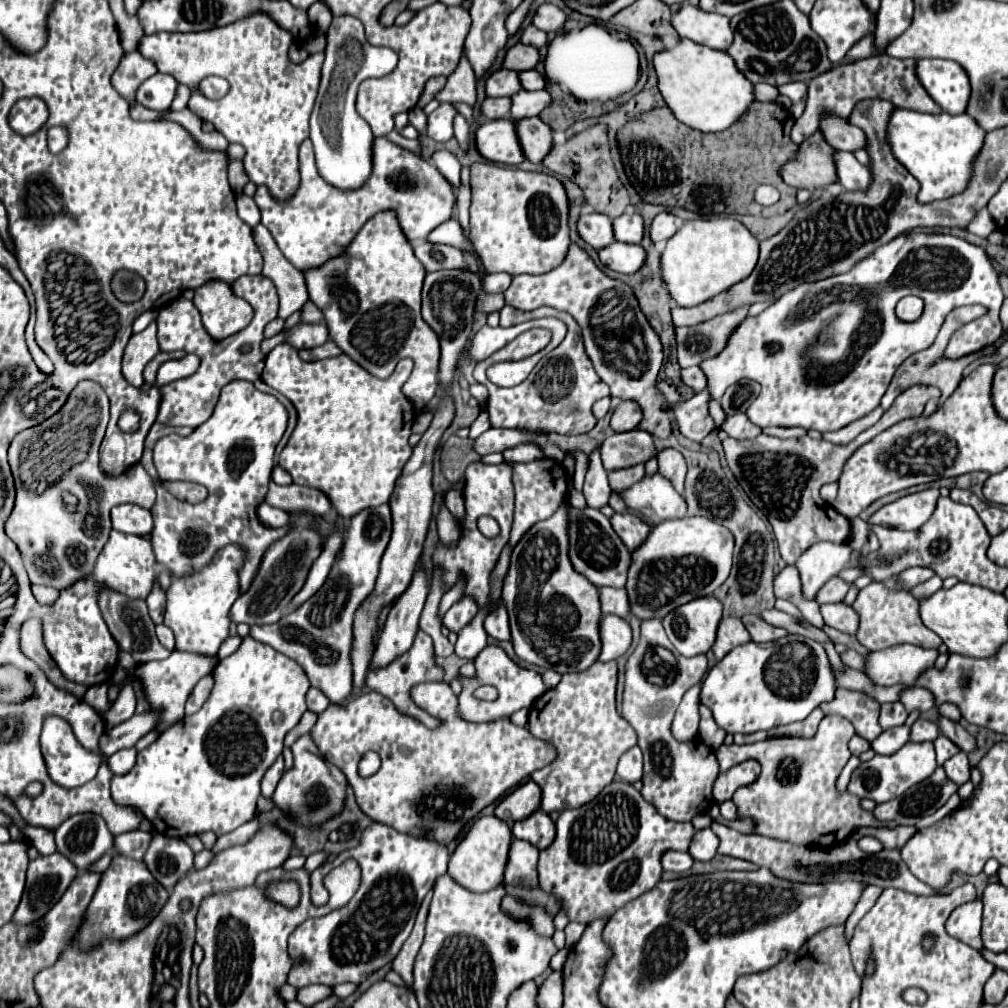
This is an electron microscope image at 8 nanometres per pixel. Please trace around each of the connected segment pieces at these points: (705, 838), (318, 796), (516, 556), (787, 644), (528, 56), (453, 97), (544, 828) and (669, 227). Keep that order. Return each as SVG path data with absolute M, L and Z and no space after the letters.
M708 827L708 829L702 829L702 831L694 833L688 853L696 861L710 861L716 855L716 849L718 849L718 837Z
M310 733L298 737L298 741L290 749L294 755L294 767L282 775L274 793L274 803L280 809L290 811L296 817L296 821L302 825L322 823L344 807L344 795L346 795L346 785L348 785L346 777L336 765L332 765L330 761L322 757Z
M562 505L550 519L536 523L522 541L514 547L510 557L510 569L504 577L502 599L510 615L510 629L514 637L514 651L522 661L532 665L554 669L558 673L570 671L584 671L588 669L600 655L600 635L598 635L598 621L602 617L598 589L580 573L574 571L568 559L568 509L570 505Z
M786 635L772 643L746 643L718 661L702 685L702 703L726 733L756 733L806 719L820 703L834 699L834 673L820 643Z
M516 43L514 47L510 47L506 51L502 67L504 69L512 69L512 71L526 71L526 69L534 69L538 59L540 57L538 57L538 49L536 47Z
M462 53L458 69L448 77L446 87L436 95L438 101L450 103L450 101L462 101L468 105L474 105L476 101L476 77L474 69L470 69L470 61L466 61L466 53Z
M536 809L530 817L516 821L512 825L512 833L516 839L528 841L538 849L546 849L550 845L550 841L554 841L554 831L556 829L554 829L552 819L540 809Z
M664 211L664 213L656 215L652 225L650 225L650 239L652 239L652 243L654 245L664 245L674 235L678 225L680 225L680 221L672 213Z

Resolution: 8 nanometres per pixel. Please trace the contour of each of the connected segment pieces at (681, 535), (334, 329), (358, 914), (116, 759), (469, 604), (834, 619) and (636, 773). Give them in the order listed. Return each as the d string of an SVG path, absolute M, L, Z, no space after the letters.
M706 517L666 519L654 525L640 545L632 551L626 591L630 597L630 615L646 621L660 619L698 597L708 597L730 575L732 567L732 533Z
M392 211L376 213L376 217L372 217L362 227L362 231L356 235L356 239L350 243L348 251L342 257L330 259L326 265L318 269L310 269L304 275L306 275L310 299L324 313L324 321L328 325L332 341L326 341L324 345L314 349L302 349L300 357L306 361L314 361L314 359L336 357L344 351L360 367L364 367L368 373L380 379L386 379L402 357L410 357L414 361L414 373L403 385L402 392L412 401L412 405L422 409L436 395L438 389L440 349L438 349L438 335L420 317L420 291L424 281L424 269L422 263L416 259L410 243L406 241L396 221L396 215Z
M372 823L368 825L362 835L360 835L360 843L352 849L342 851L334 861L318 867L312 873L312 881L322 881L326 873L330 873L334 867L338 867L340 863L344 863L346 859L354 859L360 865L362 877L360 877L360 889L356 891L354 899L350 899L342 909L334 909L324 917L316 917L316 919L306 919L302 925L298 925L298 929L294 929L294 933L288 939L288 953L290 957L306 957L306 963L302 965L294 965L288 973L288 983L292 987L306 987L312 983L320 983L320 985L338 985L338 983L360 983L364 981L370 973L378 971L380 967L384 967L386 963L394 961L394 957L398 955L398 951L402 949L404 941L408 939L418 907L422 903L422 899L426 897L426 893L432 889L436 877L446 873L446 865L448 865L448 847L438 845L434 839L428 837L412 837L406 833L398 833L396 829L382 825L382 823Z
M130 747L130 749L122 749L118 753L114 753L110 759L108 759L108 769L114 773L114 775L124 775L128 773L136 763L136 749Z
M464 597L464 599L460 599L458 603L454 603L454 605L448 609L448 613L444 615L442 623L444 623L444 627L446 627L448 631L460 633L460 629L462 629L464 625L468 625L468 623L476 617L476 613L478 613L476 603L474 603L470 597Z
M834 603L834 605L822 605L820 607L824 623L846 633L846 635L854 635L858 631L858 615L852 607L844 605L844 603Z
M632 747L618 761L618 775L626 783L636 783L642 779L642 751Z

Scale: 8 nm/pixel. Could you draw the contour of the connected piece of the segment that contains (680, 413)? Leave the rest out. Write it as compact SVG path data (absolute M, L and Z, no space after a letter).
M704 389L692 399L678 403L674 409L670 409L672 417L682 427L682 435L688 437L690 441L700 443L716 427L708 415L708 403L710 403L710 397L708 397L708 391Z

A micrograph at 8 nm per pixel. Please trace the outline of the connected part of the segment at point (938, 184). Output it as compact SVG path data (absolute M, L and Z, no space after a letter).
M894 109L886 127L886 141L890 141L894 157L922 185L918 193L920 203L946 199L966 189L972 171L972 159L982 149L984 135L986 131L982 131L972 117L950 113L928 115L910 109Z

